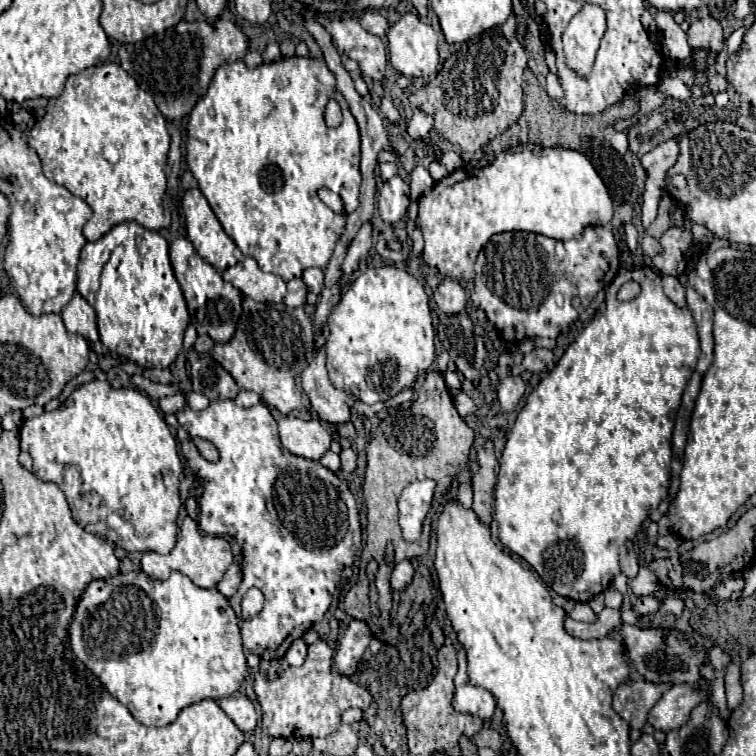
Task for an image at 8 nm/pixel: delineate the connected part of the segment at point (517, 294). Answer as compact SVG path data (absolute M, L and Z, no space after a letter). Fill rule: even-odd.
M586 226L582 238L556 242L542 234L532 232L502 232L494 234L490 242L482 248L476 260L474 292L472 302L476 308L482 308L488 320L496 326L508 342L522 342L524 338L556 338L562 332L568 332L570 324L578 320L578 310L572 308L570 300L578 296L582 302L592 302L598 290L608 286L618 274L618 246L612 232L604 226Z

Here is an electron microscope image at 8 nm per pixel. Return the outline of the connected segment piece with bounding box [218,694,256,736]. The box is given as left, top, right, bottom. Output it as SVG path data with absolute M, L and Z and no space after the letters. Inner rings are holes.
M234 694L234 696L226 696L222 700L218 700L220 708L234 720L234 724L248 736L254 728L256 728L256 712L254 712L254 704L252 700L248 700L242 694Z

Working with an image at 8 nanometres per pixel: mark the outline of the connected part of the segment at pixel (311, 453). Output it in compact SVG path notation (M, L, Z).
M282 416L278 422L278 434L286 450L310 460L320 460L332 442L332 434L320 424L320 420L302 420L296 416Z

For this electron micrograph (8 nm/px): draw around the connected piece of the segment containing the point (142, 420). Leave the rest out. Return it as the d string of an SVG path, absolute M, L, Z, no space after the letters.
M90 380L82 386L78 386L66 400L64 404L60 404L56 410L52 412L44 412L40 416L28 418L22 422L20 426L20 448L28 450L34 466L32 472L40 478L40 480L52 480L60 486L60 490L66 496L66 502L70 506L70 512L74 516L74 520L88 532L98 534L110 542L114 542L116 546L124 548L126 552L160 552L160 554L168 554L172 550L172 546L176 544L176 534L178 534L178 510L180 510L180 494L178 494L178 476L182 474L182 462L178 456L178 444L176 438L172 436L172 432L168 430L168 424L164 422L164 418L158 414L158 410L152 406L150 398L144 396L142 392L134 390L134 388L112 388L106 380Z

